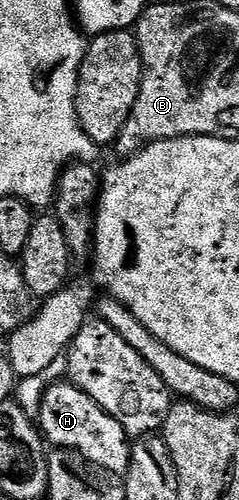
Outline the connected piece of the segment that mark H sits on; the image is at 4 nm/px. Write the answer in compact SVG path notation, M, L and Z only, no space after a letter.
M62 381L46 391L37 423L50 446L79 451L85 460L117 475L116 478L127 475L133 445L124 427L70 382Z

